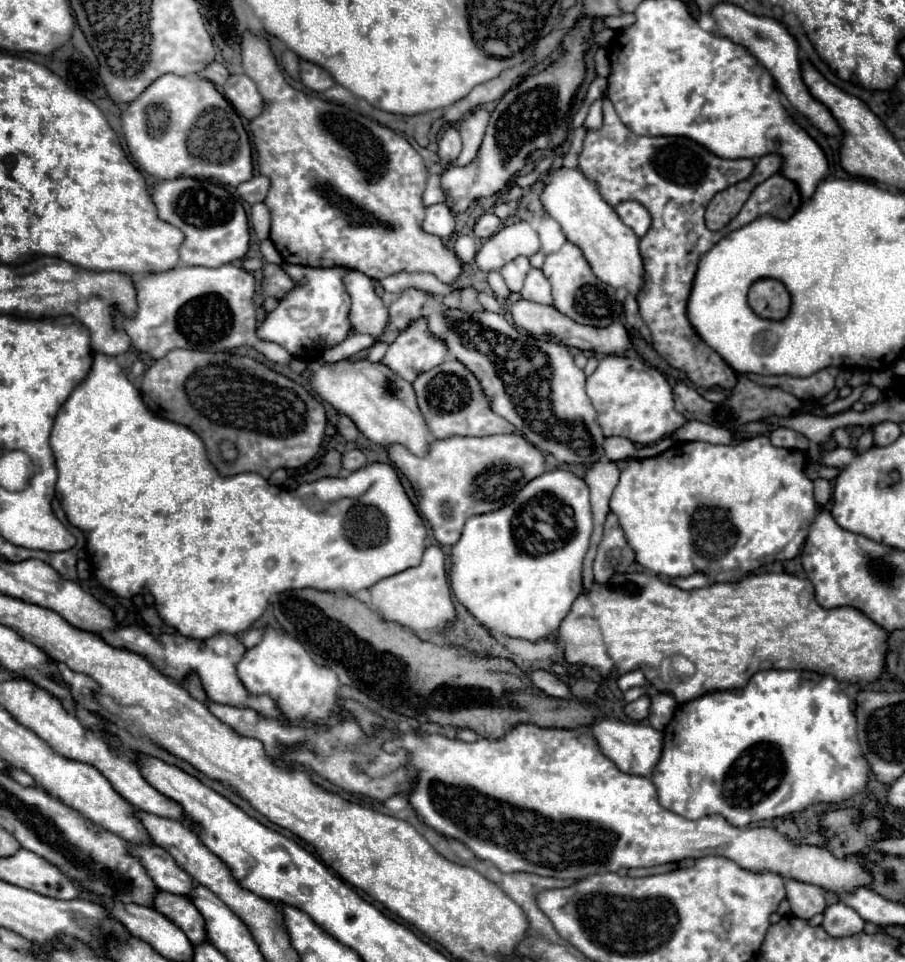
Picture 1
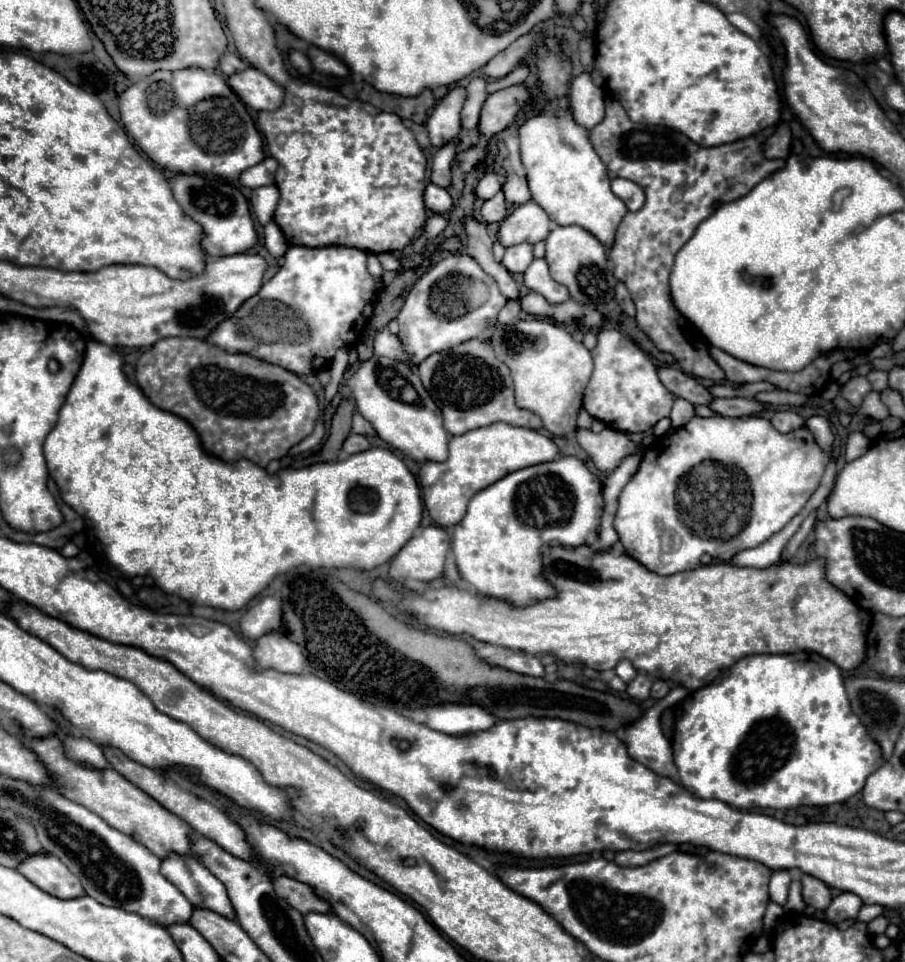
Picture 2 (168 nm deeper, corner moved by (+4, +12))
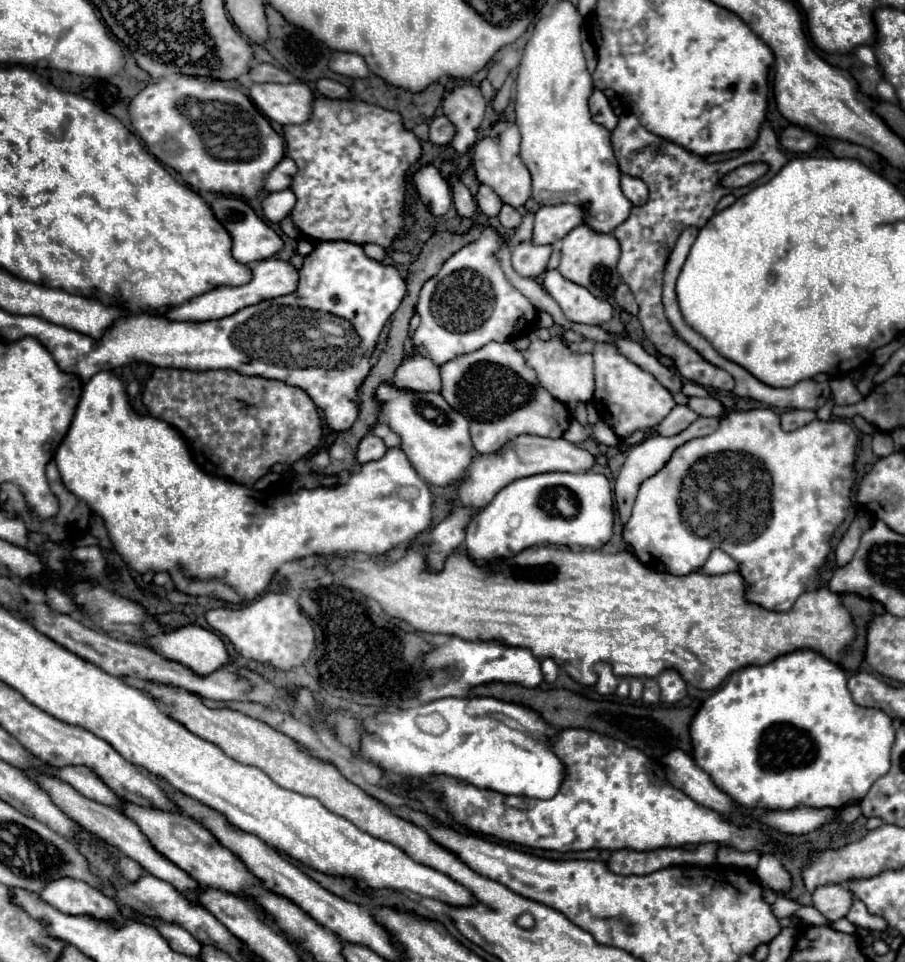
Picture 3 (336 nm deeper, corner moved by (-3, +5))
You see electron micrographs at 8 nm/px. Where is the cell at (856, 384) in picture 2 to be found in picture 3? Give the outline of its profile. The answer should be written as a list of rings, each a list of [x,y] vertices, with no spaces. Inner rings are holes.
[[[850,378],[832,380],[830,386],[832,386],[832,394],[834,394],[836,404],[856,404],[856,402],[862,400],[860,392],[856,390],[856,386],[852,384]]]

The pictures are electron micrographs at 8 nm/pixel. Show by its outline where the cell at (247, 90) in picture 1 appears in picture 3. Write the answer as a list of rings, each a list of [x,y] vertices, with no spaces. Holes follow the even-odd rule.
[[[304,82],[254,84],[250,88],[250,98],[266,118],[282,126],[304,124],[312,116],[314,92]]]

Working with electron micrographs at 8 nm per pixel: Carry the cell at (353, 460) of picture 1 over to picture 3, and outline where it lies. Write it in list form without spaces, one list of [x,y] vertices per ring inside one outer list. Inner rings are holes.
[[[370,432],[368,436],[362,438],[362,442],[360,442],[360,446],[358,446],[356,458],[358,458],[360,464],[372,462],[372,460],[380,460],[380,458],[386,454],[386,450],[388,450],[388,448],[386,448],[386,444],[382,442],[382,438],[378,438],[378,436],[374,436],[374,434]]]

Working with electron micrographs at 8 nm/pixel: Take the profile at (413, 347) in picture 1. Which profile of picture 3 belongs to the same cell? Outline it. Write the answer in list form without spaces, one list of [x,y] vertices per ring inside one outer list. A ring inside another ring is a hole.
[[[486,226],[476,242],[452,254],[440,272],[422,286],[416,304],[422,322],[412,336],[412,344],[428,354],[432,362],[444,364],[460,354],[474,352],[492,340],[510,342],[520,336],[526,326],[528,332],[536,328],[536,308],[508,282],[508,278],[504,278],[504,272],[500,270],[496,254],[500,252],[502,240],[506,238],[496,228]]]

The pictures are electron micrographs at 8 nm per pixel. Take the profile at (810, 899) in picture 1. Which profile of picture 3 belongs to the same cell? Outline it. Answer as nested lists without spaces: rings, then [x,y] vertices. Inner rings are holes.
[[[826,884],[820,886],[814,894],[814,908],[826,918],[826,920],[840,920],[848,914],[854,902],[854,894],[844,884]]]

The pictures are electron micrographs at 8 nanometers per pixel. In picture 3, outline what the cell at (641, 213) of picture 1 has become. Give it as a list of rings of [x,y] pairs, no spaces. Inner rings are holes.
[[[622,174],[622,192],[634,206],[642,206],[648,200],[648,186],[630,174]]]

